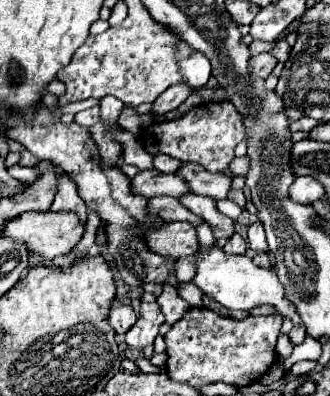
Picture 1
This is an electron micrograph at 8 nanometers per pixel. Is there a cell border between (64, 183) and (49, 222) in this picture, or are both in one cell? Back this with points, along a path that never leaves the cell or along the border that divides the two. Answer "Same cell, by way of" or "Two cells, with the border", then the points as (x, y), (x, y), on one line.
Two cells, with the border (48, 212), (56, 214), (60, 212), (71, 212), (74, 213), (74, 216), (78, 217), (78, 222), (80, 224), (85, 224)

